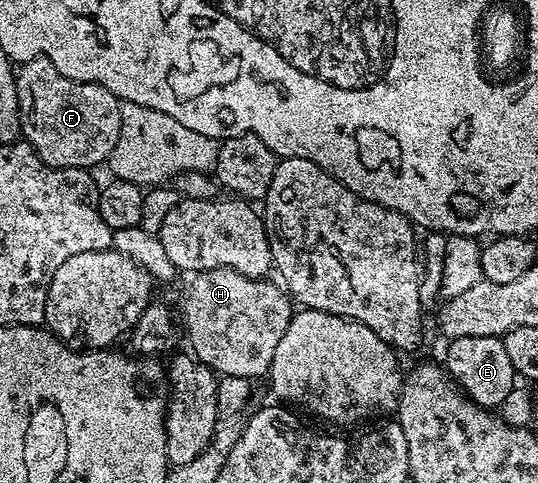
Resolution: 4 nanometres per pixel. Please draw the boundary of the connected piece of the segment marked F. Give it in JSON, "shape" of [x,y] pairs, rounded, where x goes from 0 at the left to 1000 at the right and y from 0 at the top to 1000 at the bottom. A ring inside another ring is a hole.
{"shape":[[[65,118],[35,137],[30,186],[43,290],[63,304],[87,342],[171,354],[177,342],[199,335],[227,263],[221,201],[186,176],[115,155],[89,118]]]}

